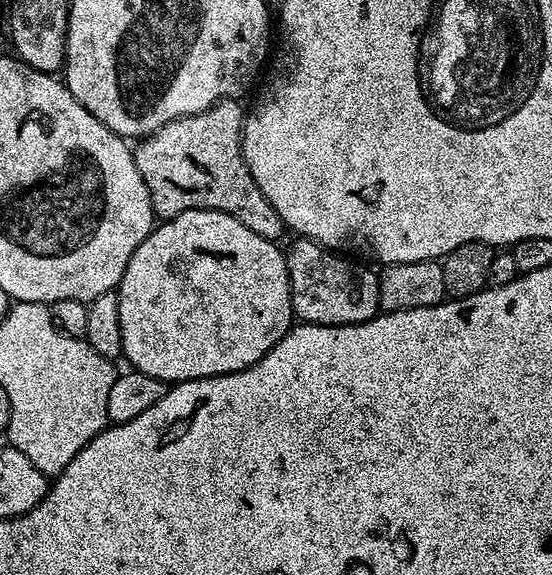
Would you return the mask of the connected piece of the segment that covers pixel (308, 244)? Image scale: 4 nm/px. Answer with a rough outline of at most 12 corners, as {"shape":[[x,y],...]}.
{"shape":[[311,239],[286,248],[296,320],[357,325],[379,276]]}

